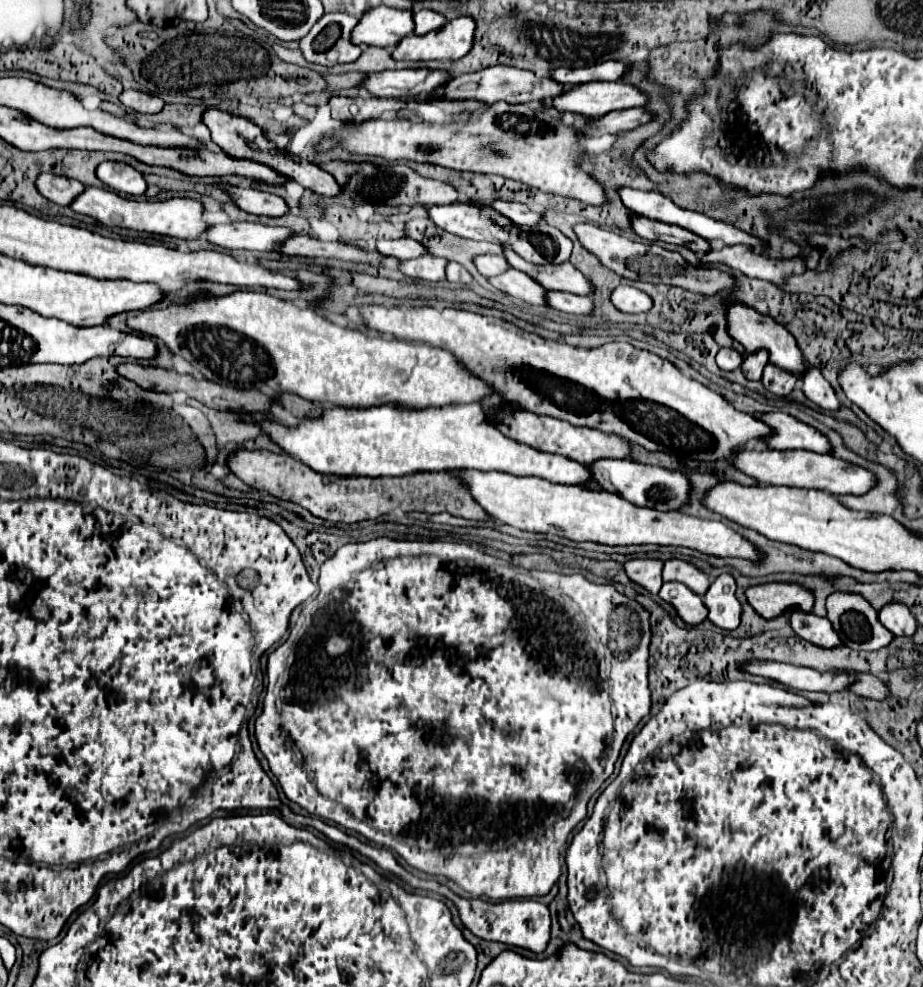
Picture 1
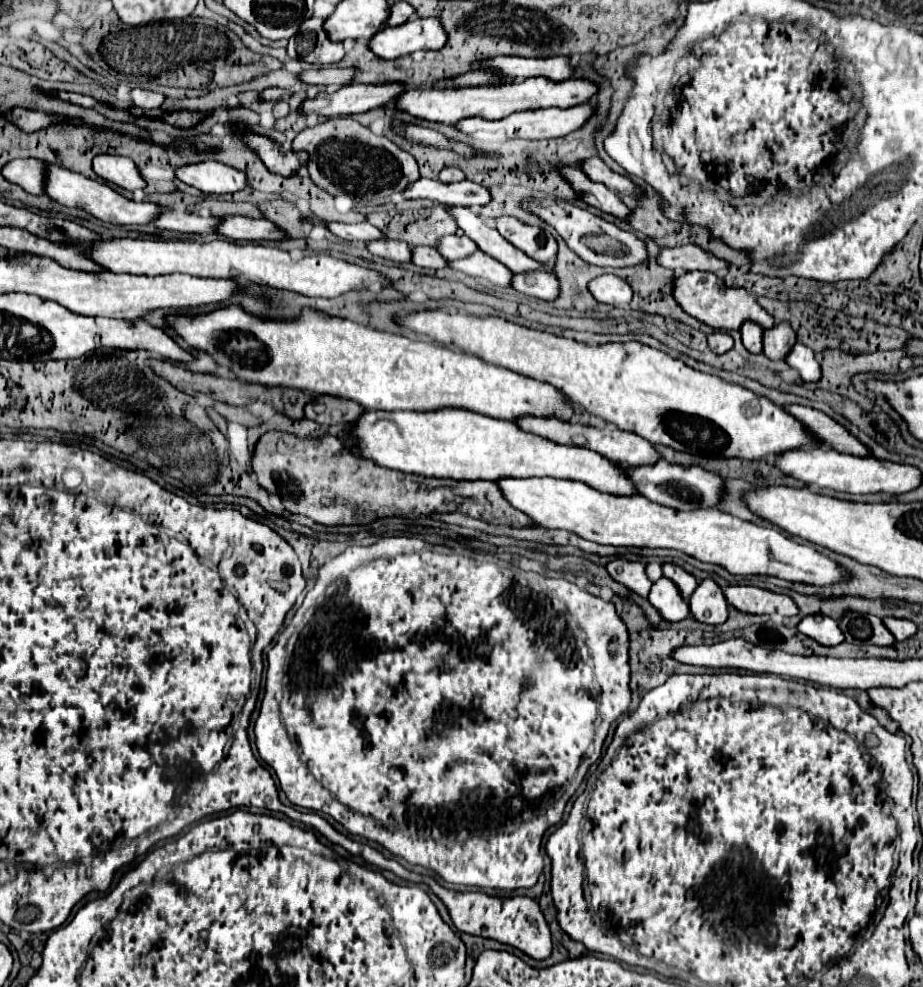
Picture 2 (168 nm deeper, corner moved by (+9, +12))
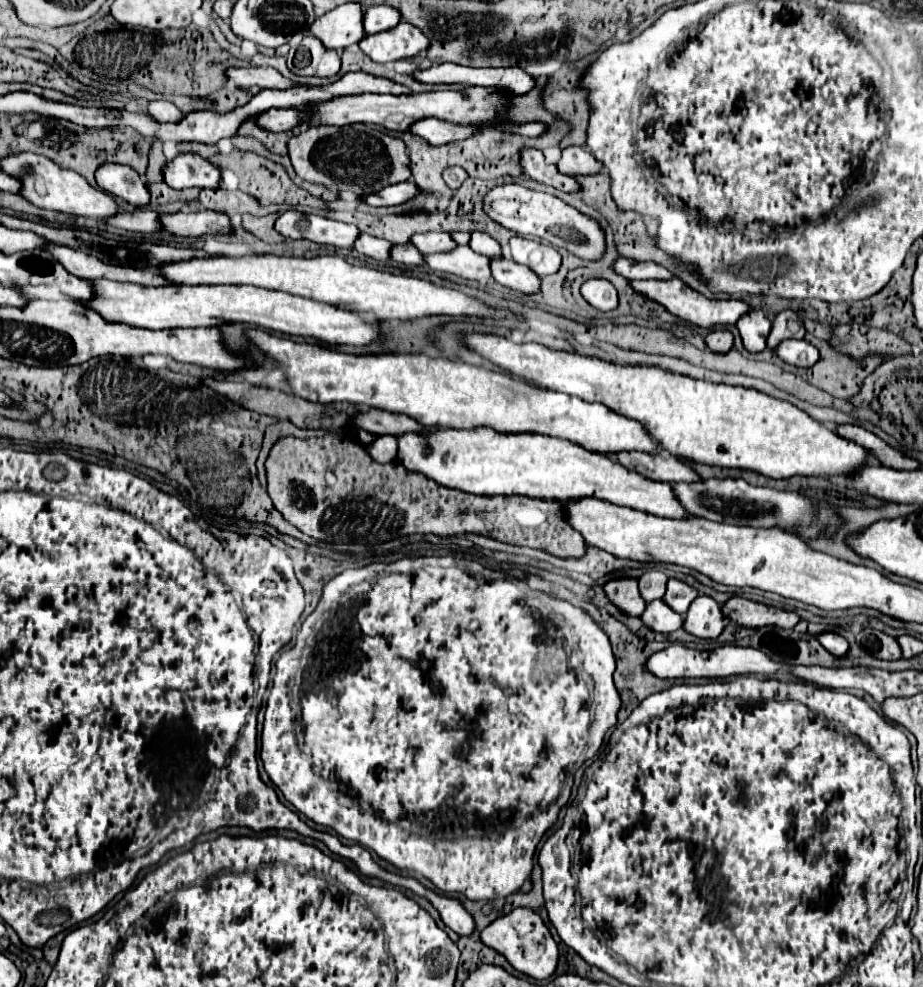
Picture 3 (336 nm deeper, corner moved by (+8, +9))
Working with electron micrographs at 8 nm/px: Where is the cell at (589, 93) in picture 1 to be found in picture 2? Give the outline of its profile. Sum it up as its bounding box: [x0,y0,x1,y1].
[393,79,597,123]

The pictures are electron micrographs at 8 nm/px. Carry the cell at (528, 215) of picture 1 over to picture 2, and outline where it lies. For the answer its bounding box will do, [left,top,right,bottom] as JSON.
[403,179,491,207]

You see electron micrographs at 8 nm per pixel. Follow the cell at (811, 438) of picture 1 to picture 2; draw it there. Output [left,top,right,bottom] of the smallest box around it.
[787,405,871,457]

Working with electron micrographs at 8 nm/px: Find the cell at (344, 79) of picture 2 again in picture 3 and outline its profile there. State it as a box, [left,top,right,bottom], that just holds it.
[226,68,296,88]

